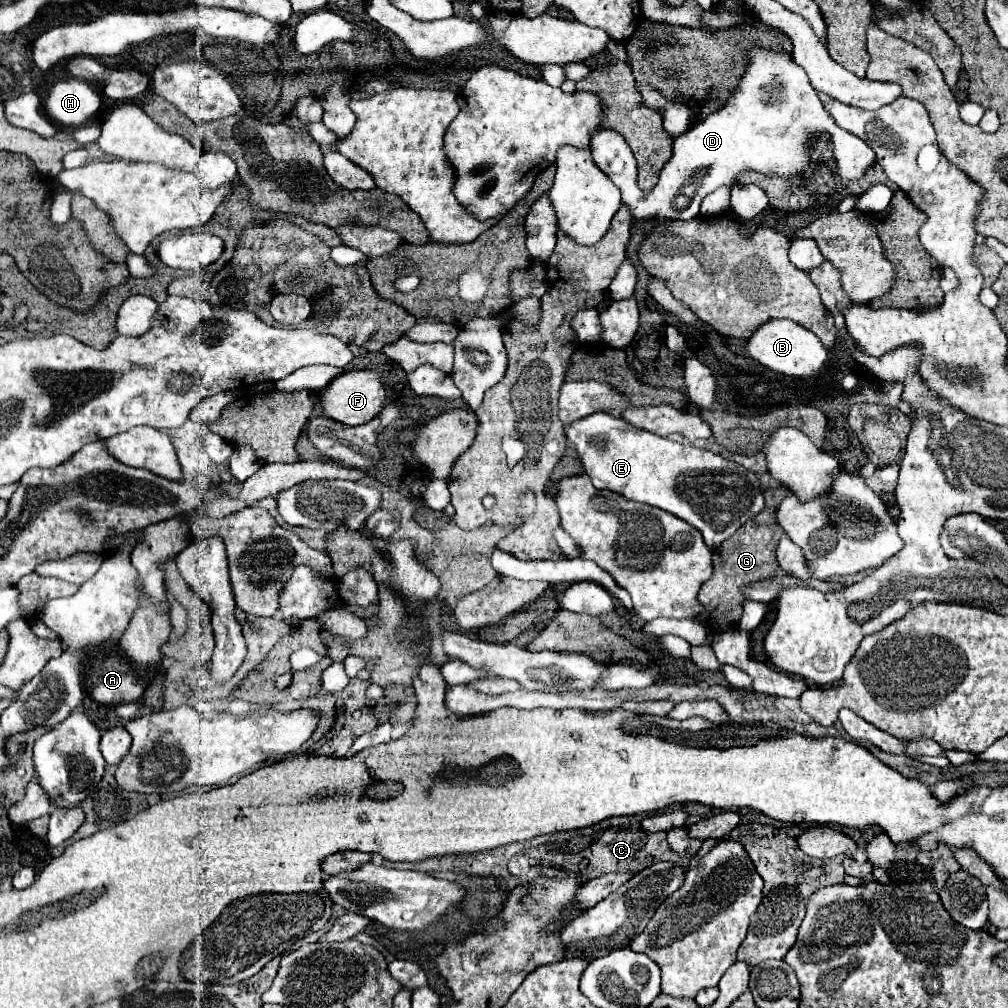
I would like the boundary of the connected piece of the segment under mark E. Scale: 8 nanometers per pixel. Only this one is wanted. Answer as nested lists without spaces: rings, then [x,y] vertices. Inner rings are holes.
[[[594,413],[566,425],[564,431],[596,489],[608,489],[630,501],[660,507],[696,525],[712,549],[714,545],[719,548],[744,521],[764,509],[764,491],[756,473],[712,451],[632,427],[628,421],[610,413]]]

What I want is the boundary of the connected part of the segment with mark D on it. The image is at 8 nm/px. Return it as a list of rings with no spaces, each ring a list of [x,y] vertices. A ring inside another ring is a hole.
[[[758,47],[758,49],[748,51],[748,57],[750,57],[750,65],[746,67],[746,73],[742,75],[730,101],[722,109],[708,115],[704,121],[690,127],[686,133],[682,133],[674,141],[674,155],[664,165],[662,175],[660,175],[660,183],[652,191],[641,191],[638,187],[635,175],[637,174],[636,159],[620,133],[616,133],[612,129],[602,129],[592,137],[592,145],[590,145],[592,159],[610,177],[610,181],[622,191],[622,203],[630,209],[632,221],[646,223],[656,217],[658,219],[694,219],[694,217],[698,217],[700,203],[708,193],[712,193],[714,189],[718,189],[722,185],[728,185],[728,187],[734,185],[734,177],[746,169],[754,169],[764,175],[778,175],[784,179],[794,177],[794,175],[802,173],[808,165],[810,137],[814,133],[822,133],[822,131],[830,133],[830,137],[832,137],[832,153],[836,159],[836,173],[842,179],[858,179],[866,173],[868,167],[872,167],[872,163],[876,161],[874,151],[866,145],[866,141],[848,133],[846,129],[840,129],[832,121],[832,117],[824,109],[820,97],[816,95],[814,87],[810,85],[808,75],[804,73],[804,69],[800,65],[794,63],[794,59],[790,55],[774,53],[774,51]]]

